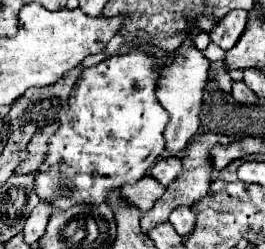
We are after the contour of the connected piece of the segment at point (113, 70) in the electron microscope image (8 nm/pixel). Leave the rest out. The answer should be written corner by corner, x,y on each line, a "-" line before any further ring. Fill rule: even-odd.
134,50
124,56
110,56
92,68
84,68
76,80
70,96
70,108
65,122
48,142
48,154
36,172
36,194
42,202
58,210
72,208
76,204
100,204
106,194
118,190
124,184
136,184
164,154
164,128
168,124
168,112
156,98
158,72
154,70
154,58

